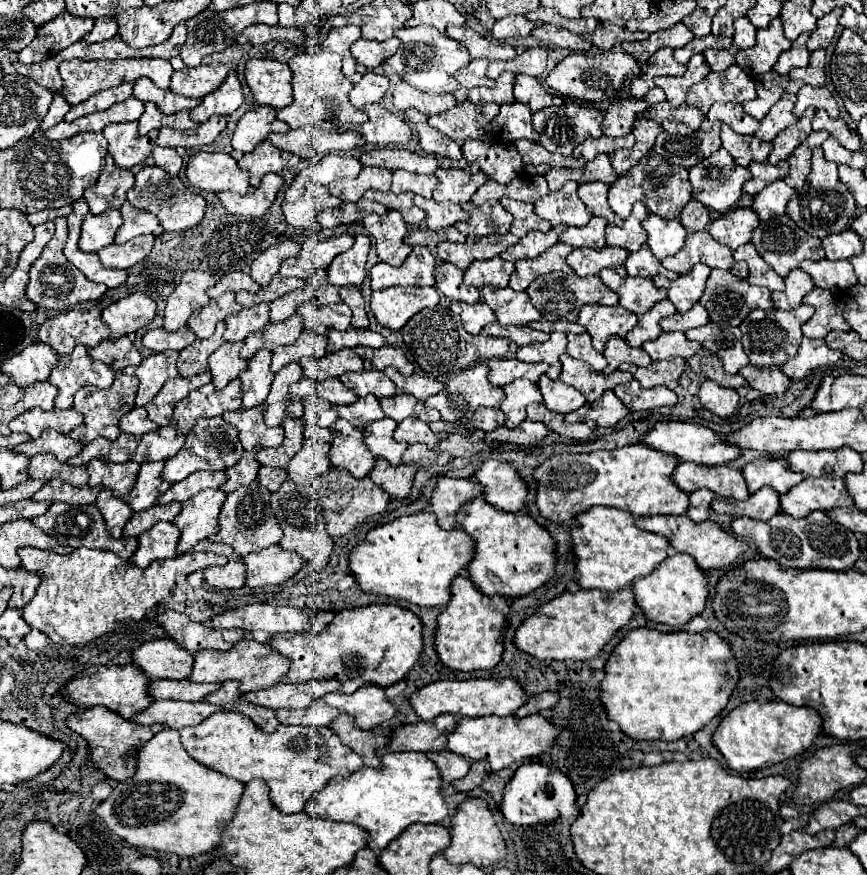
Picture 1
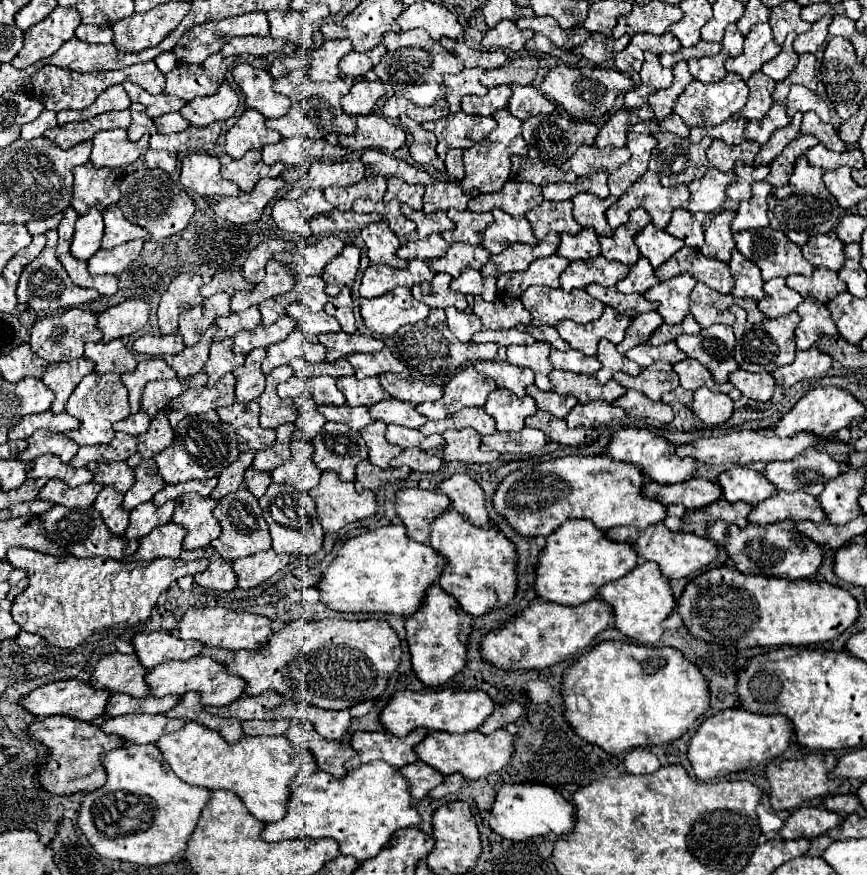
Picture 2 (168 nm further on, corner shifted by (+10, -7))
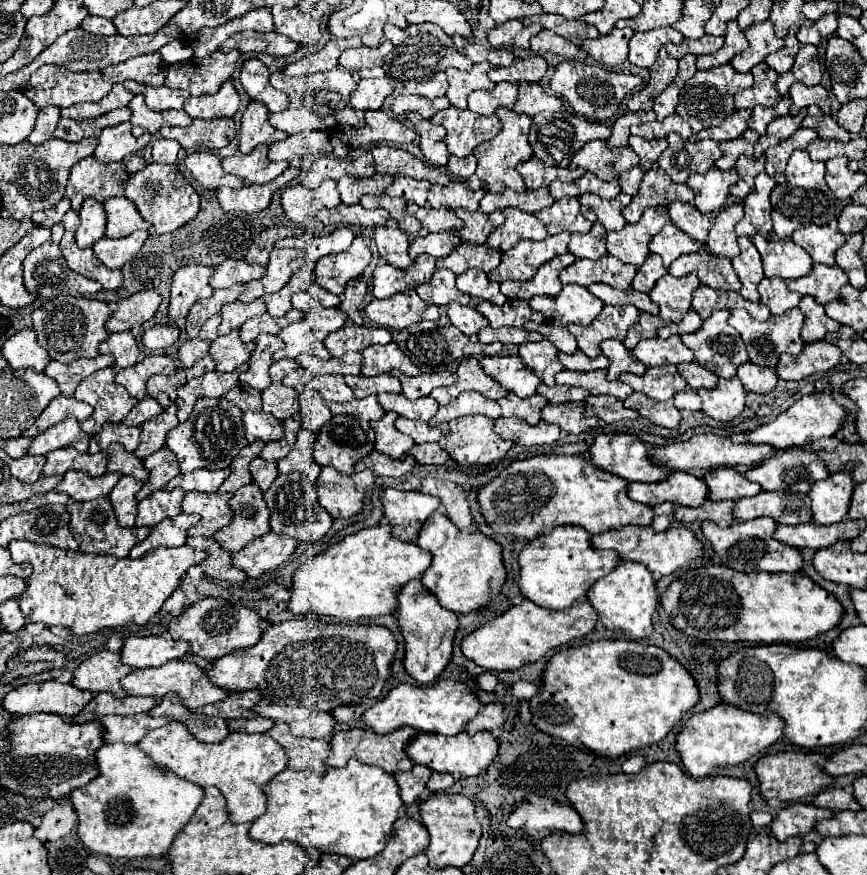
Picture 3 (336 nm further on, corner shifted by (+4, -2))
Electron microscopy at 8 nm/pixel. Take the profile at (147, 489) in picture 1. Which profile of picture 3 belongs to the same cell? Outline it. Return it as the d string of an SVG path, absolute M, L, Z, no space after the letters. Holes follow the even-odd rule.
M162 447L162 449L156 451L156 453L152 453L152 455L150 455L148 459L144 459L142 463L144 463L144 467L150 471L150 477L148 477L148 481L142 485L142 489L136 493L136 499L138 499L138 501L142 501L144 497L152 495L152 493L158 491L158 489L164 489L166 483L180 473L176 455L172 455L172 451L168 451L166 447Z

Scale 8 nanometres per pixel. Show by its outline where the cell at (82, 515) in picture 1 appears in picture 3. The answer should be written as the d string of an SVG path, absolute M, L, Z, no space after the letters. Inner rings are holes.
M100 497L100 499L94 499L94 501L70 501L66 505L68 513L70 513L70 531L74 535L74 539L78 541L80 545L80 551L82 553L94 553L94 555L114 555L114 557L126 557L130 553L130 549L138 543L138 537L134 533L134 529L126 529L126 527L120 527L116 517L114 517L114 511L112 511L112 505L106 497Z

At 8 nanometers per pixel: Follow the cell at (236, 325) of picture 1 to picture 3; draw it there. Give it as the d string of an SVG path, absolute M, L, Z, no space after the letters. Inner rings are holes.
M256 299L252 303L242 303L242 301L234 301L222 307L220 315L222 315L222 325L218 327L218 335L228 335L232 329L238 329L246 323L246 319L266 313L266 305L264 299Z

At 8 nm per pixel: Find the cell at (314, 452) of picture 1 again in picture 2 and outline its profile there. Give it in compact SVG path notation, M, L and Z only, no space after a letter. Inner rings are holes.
M308 440L292 442L292 458L272 470L272 482L276 484L292 484L302 492L310 492L320 480L320 470L312 462L314 446Z

